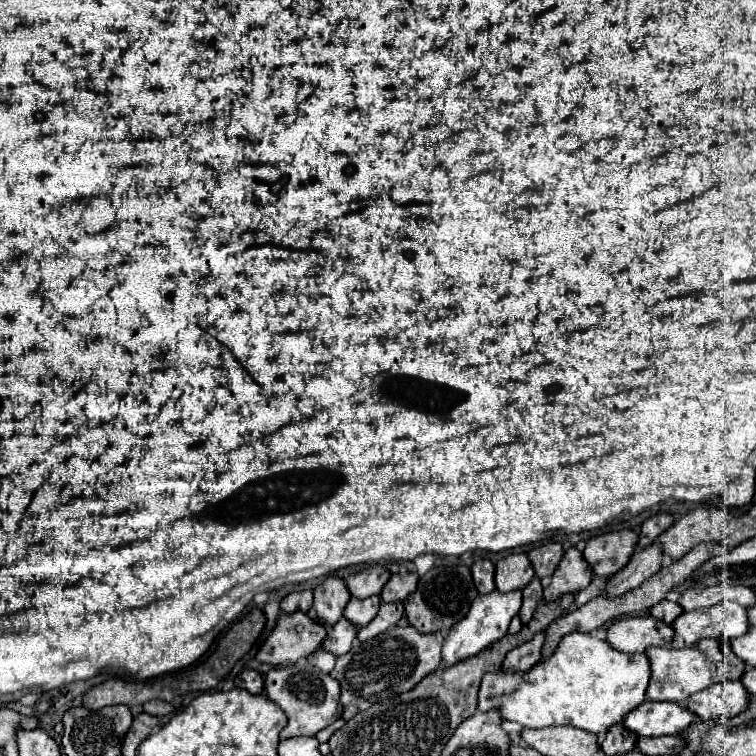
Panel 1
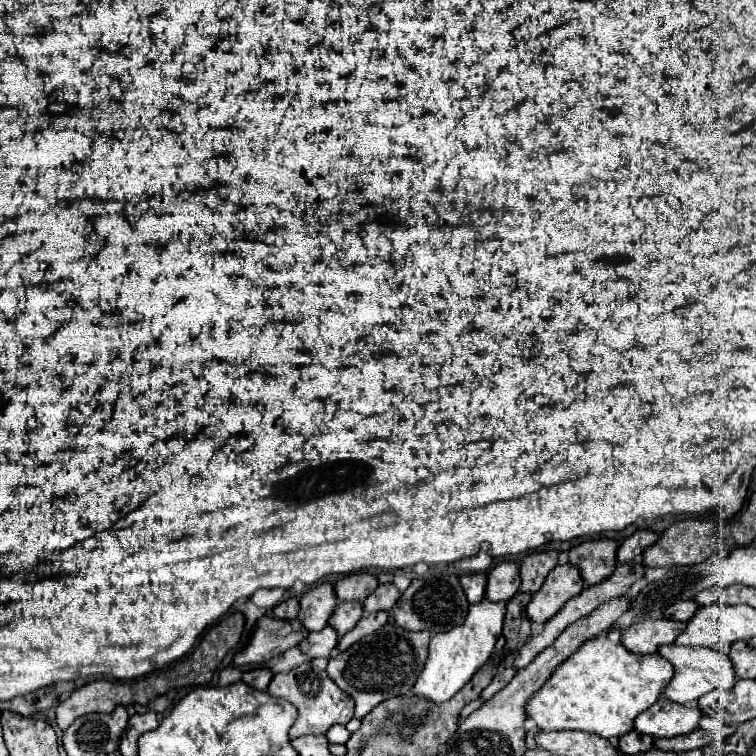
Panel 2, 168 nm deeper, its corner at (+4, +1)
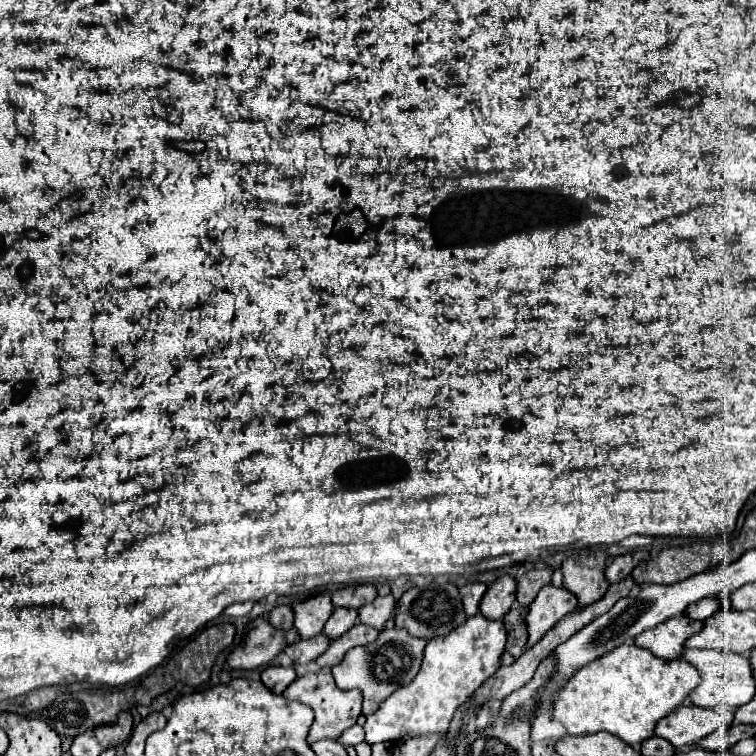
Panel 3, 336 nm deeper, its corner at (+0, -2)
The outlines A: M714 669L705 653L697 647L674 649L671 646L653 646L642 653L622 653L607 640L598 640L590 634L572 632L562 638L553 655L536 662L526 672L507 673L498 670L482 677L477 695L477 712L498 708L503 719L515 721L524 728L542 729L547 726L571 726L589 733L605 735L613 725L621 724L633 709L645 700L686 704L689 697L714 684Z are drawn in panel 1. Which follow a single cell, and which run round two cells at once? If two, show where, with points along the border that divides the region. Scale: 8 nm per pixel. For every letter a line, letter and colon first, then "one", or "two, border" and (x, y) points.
A: two, border (645, 652), (650, 663), (650, 675), (645, 691), (647, 699)

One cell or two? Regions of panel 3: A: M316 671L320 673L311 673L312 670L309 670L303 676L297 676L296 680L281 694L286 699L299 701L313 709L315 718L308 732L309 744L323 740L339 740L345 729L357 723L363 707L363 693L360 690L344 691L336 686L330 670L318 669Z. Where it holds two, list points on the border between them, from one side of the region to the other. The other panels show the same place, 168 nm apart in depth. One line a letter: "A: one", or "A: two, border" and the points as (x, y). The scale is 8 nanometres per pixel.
A: one

